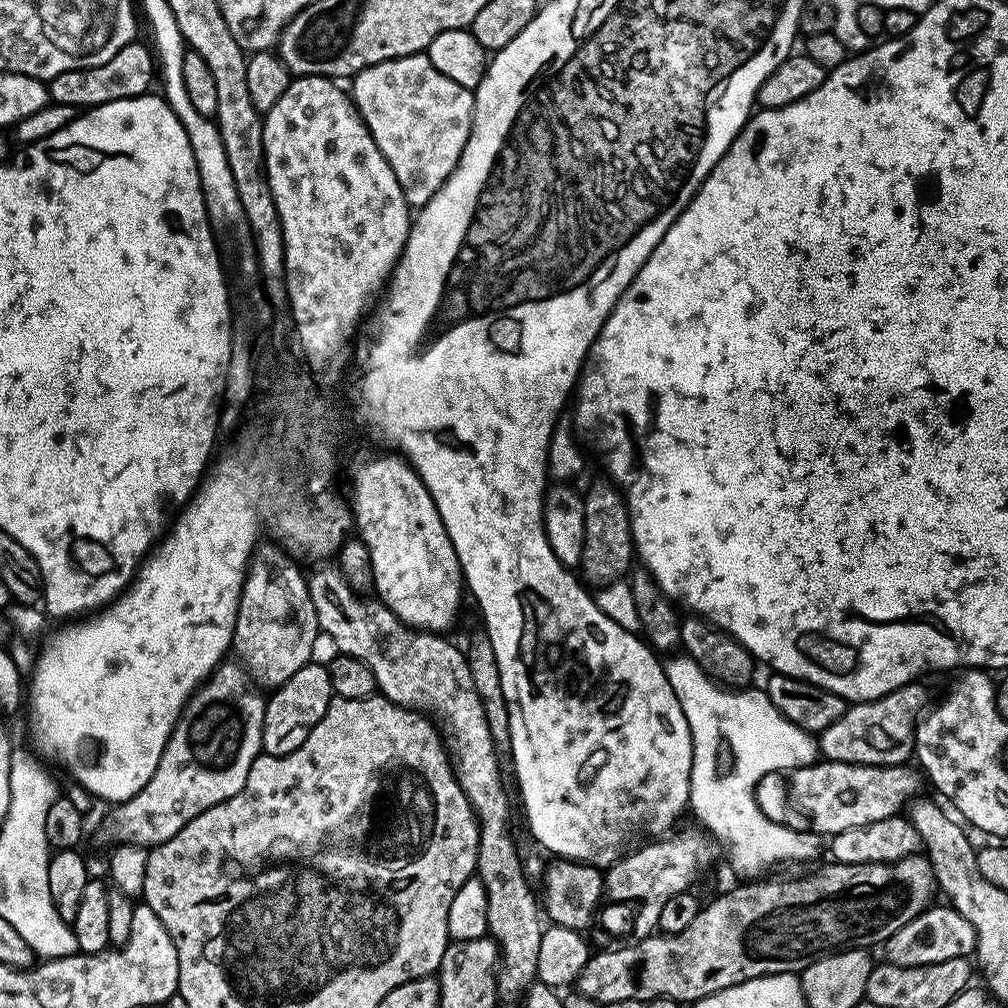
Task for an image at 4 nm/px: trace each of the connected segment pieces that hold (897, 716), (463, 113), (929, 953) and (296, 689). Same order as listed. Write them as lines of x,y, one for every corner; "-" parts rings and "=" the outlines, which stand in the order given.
913,682
886,694
877,700
861,700
853,703
824,732
818,736
818,752
824,760
846,762
847,764
904,764
907,756
914,752
914,729
922,715
929,707
928,692
923,688
923,683
=
426,54
378,62
351,77
350,84
352,103
364,119
364,125
370,130
378,150
382,150
382,154
390,162
394,178
398,178
398,186
402,186
406,202
413,209
423,208
426,202
430,202
430,198
434,198
434,194
438,194
454,166
458,166
458,158
470,138
472,111
476,109
473,89
459,85
442,74
=
929,906
922,914
918,914
902,930
898,930
882,945
883,959
894,966
926,966
934,962
946,962
950,958
968,958
975,953
976,935
974,926
958,914
951,906
936,908
=
309,662
306,666
302,666
302,670
294,674
294,678
287,680
267,697
262,726
262,749
267,755
285,756
298,750
298,746
306,742
310,730
318,726
318,722
332,704
334,693
330,674
323,663
321,665
316,663

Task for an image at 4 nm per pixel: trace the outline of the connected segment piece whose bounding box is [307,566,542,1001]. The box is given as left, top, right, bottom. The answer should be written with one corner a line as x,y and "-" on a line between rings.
328,566
317,567
320,569
307,577
321,633
336,643
337,653
353,656
370,666
376,687
386,699
404,708
419,710
442,725
450,749
452,770
466,798
472,803
476,821
480,823
476,872
486,886
488,935
500,949
496,995
501,1001
523,997
528,985
537,979
542,908
537,895
535,898
528,885
530,880
525,875
525,861
512,837
512,800
500,773
502,756
491,737
486,710
475,689
465,649
451,644
447,635
403,624
379,598
355,592
339,567
324,567

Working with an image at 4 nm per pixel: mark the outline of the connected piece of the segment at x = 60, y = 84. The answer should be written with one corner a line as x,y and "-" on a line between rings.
133,42
127,44
110,62
93,68
82,70
66,70
66,74
58,74
47,81
48,98
51,103
74,106
78,110
96,108
99,104
115,100
129,100
135,96
145,95
152,84
153,53
147,43

